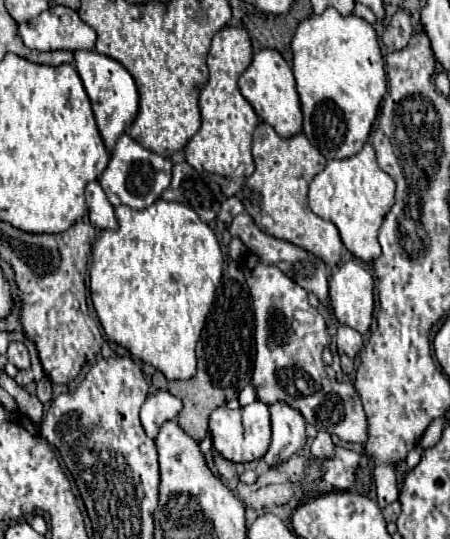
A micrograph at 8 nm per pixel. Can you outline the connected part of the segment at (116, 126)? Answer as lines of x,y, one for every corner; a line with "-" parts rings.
79,50
75,52
75,68
83,80
83,86
91,98
95,120
101,132
101,138
105,142
105,148
111,152
113,144
117,142
117,136
133,124
133,116
137,116
137,104
139,104
139,94
135,80
131,74
113,58
103,56
95,50

